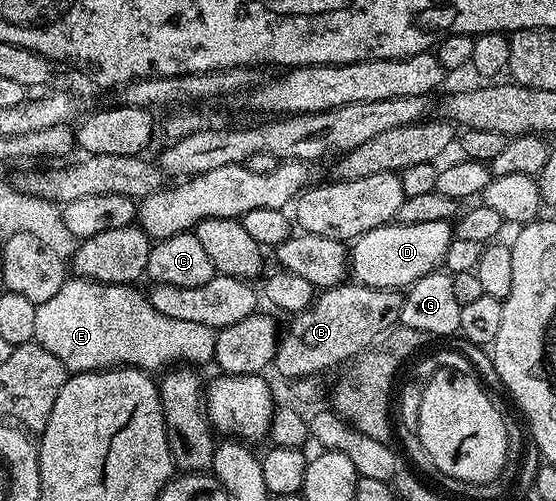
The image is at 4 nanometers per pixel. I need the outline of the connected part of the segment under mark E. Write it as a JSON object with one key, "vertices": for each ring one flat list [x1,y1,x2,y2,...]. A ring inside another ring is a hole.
{"vertices":[[74,276,66,279,63,287,59,287,58,293,47,299,47,303,38,305,33,341,51,351,51,355,55,355,55,359,59,359,70,374,75,374,95,373,98,369,114,367,161,371,178,363,188,363,193,367,208,366,215,355,216,338,214,329,203,327,203,323,187,323,183,319,159,315,159,311,151,307,148,296,132,284,111,285]]}

